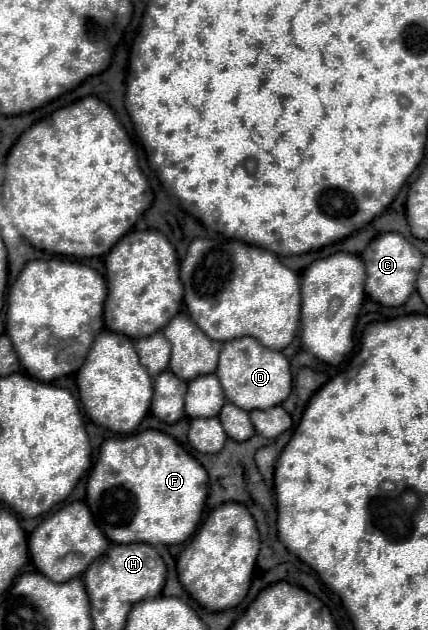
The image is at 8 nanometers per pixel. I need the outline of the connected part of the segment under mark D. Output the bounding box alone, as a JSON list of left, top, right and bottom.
[217,338,291,412]

